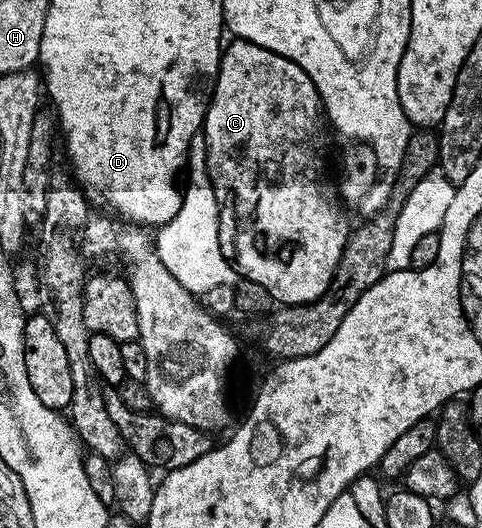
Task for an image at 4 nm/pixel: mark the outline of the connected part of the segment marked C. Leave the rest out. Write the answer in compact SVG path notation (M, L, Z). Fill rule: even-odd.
M234 38L231 41L231 44L227 43L222 49L218 76L214 80L214 91L210 94L210 102L206 105L204 121L206 170L210 173L210 181L214 183L214 193L218 199L218 238L222 241L222 255L227 258L232 257L232 263L239 277L264 286L279 305L311 304L328 290L340 258L346 255L346 239L350 237L352 231L352 224L346 221L347 209L340 199L335 181L326 177L326 164L318 157L318 151L322 148L322 124L324 125L322 100L318 97L312 78L308 78L306 71L296 66L296 62L272 50L264 50L264 46L256 46L247 40Z

